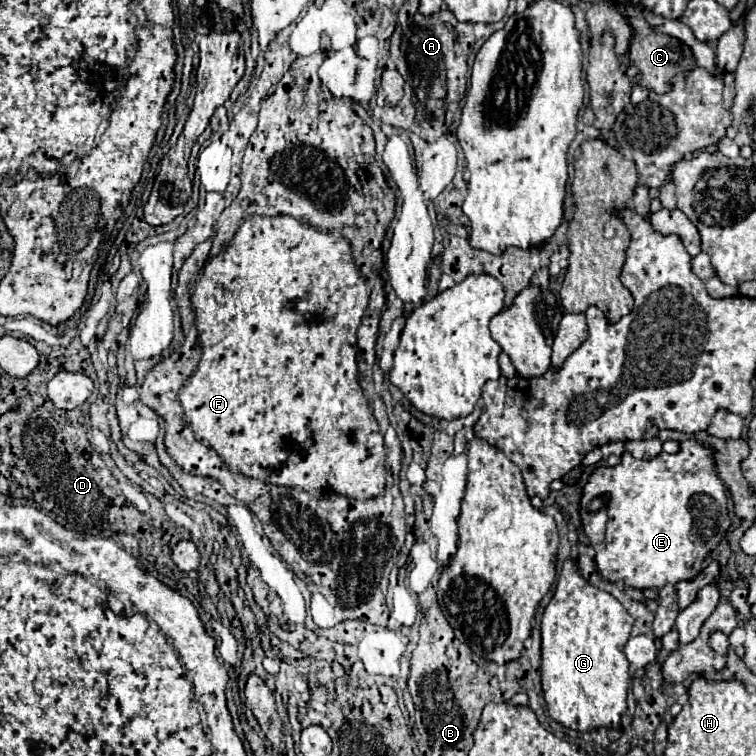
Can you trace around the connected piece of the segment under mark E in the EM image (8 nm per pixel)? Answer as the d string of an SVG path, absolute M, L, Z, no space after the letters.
M696 440L680 444L678 454L660 452L652 460L636 460L624 452L622 462L614 468L598 468L584 486L580 516L584 532L596 550L598 572L610 580L624 580L626 586L664 588L666 584L678 584L680 580L692 580L702 570L702 560L720 544L724 538L730 518L726 506L726 488L718 478L710 450Z

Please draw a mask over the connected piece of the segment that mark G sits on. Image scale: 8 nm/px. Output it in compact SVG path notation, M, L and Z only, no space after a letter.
M572 558L564 560L554 598L542 616L542 690L548 706L548 714L562 726L578 732L588 732L594 728L616 728L622 714L626 712L626 696L631 683L628 660L624 656L624 646L628 642L634 618L628 610L608 592L594 588L576 568Z

